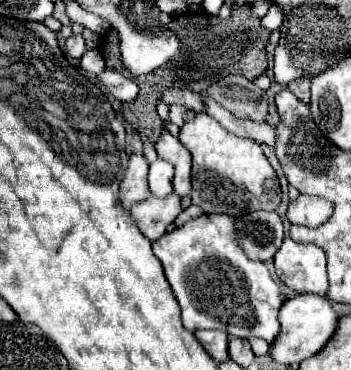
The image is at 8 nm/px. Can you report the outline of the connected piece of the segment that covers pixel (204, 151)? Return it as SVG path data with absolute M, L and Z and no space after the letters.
M195 114L195 118L181 128L179 142L193 156L191 198L203 212L243 216L253 210L277 210L281 202L279 180L255 140L237 138L209 114Z

